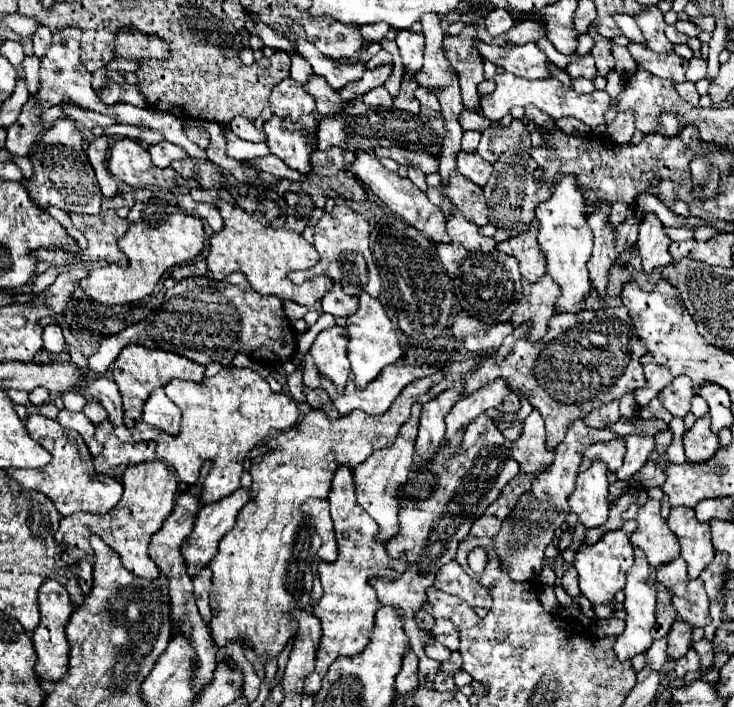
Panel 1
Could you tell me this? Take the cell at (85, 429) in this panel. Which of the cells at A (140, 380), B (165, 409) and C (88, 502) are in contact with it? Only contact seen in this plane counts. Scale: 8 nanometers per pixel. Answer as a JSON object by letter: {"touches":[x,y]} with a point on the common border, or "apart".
{"A":"apart","B":"apart","C":{"touches":[78,433]}}

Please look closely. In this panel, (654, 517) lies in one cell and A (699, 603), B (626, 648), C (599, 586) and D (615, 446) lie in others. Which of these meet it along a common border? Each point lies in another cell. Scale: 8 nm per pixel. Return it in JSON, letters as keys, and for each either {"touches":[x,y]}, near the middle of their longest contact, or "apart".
{"A":{"touches":[664,562]},"B":{"touches":[646,558]},"C":{"touches":[631,533]},"D":"apart"}

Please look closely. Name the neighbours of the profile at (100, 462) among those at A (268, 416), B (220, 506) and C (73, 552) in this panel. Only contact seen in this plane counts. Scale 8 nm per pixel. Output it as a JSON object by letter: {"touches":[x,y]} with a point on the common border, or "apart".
{"A":{"touches":[132,442]},"B":"apart","C":{"touches":[136,463]}}

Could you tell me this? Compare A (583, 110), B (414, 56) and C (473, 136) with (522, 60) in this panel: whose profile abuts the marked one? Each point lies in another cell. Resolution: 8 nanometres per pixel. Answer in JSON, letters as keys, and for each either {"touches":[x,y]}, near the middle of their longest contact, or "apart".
{"A":{"touches":[524,78]},"B":"apart","C":"apart"}

